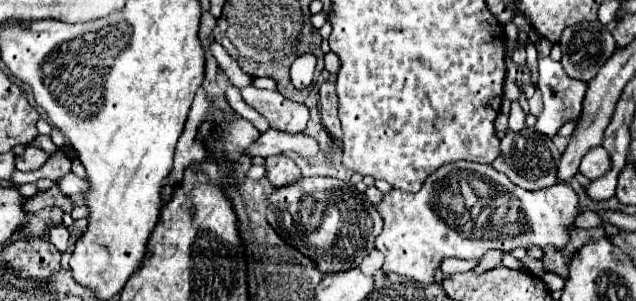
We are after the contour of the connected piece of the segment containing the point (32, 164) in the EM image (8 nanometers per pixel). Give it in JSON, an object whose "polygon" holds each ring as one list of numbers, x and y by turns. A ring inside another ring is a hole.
{"polygon":[[26,146,22,156,16,156,16,170,30,172,30,170,40,168,46,160,48,160,48,154,44,150,40,150,36,146]]}

